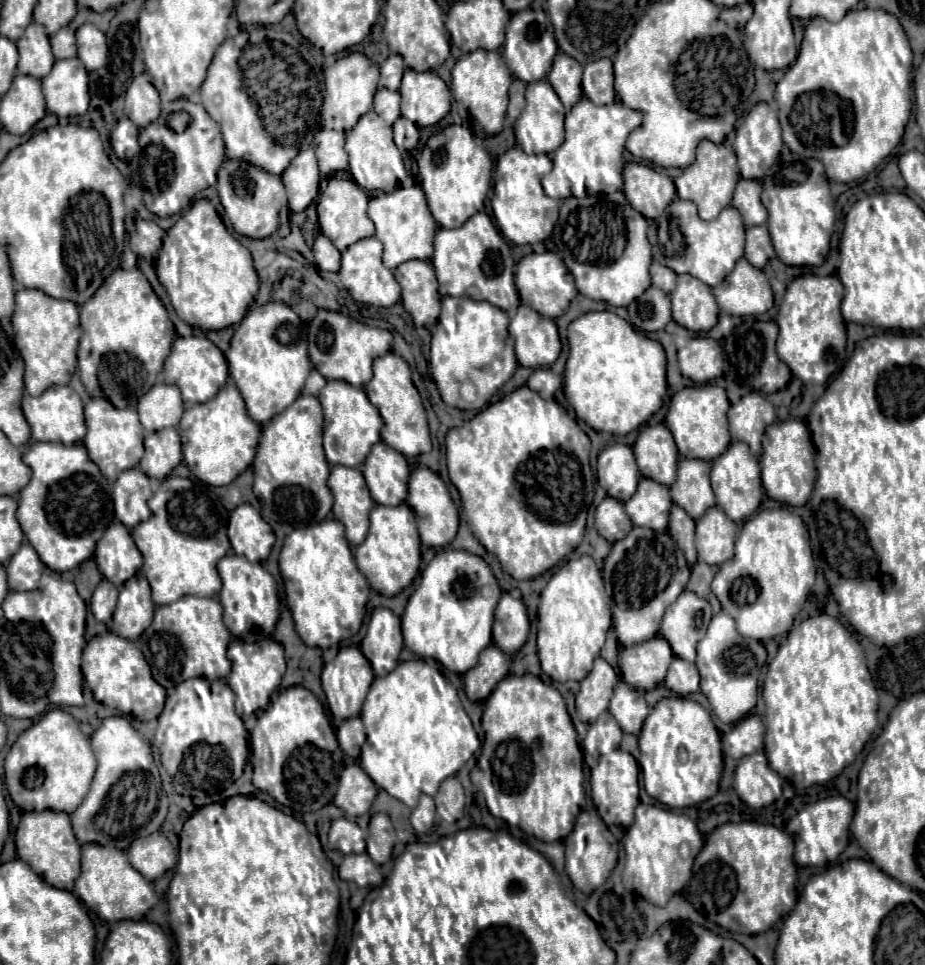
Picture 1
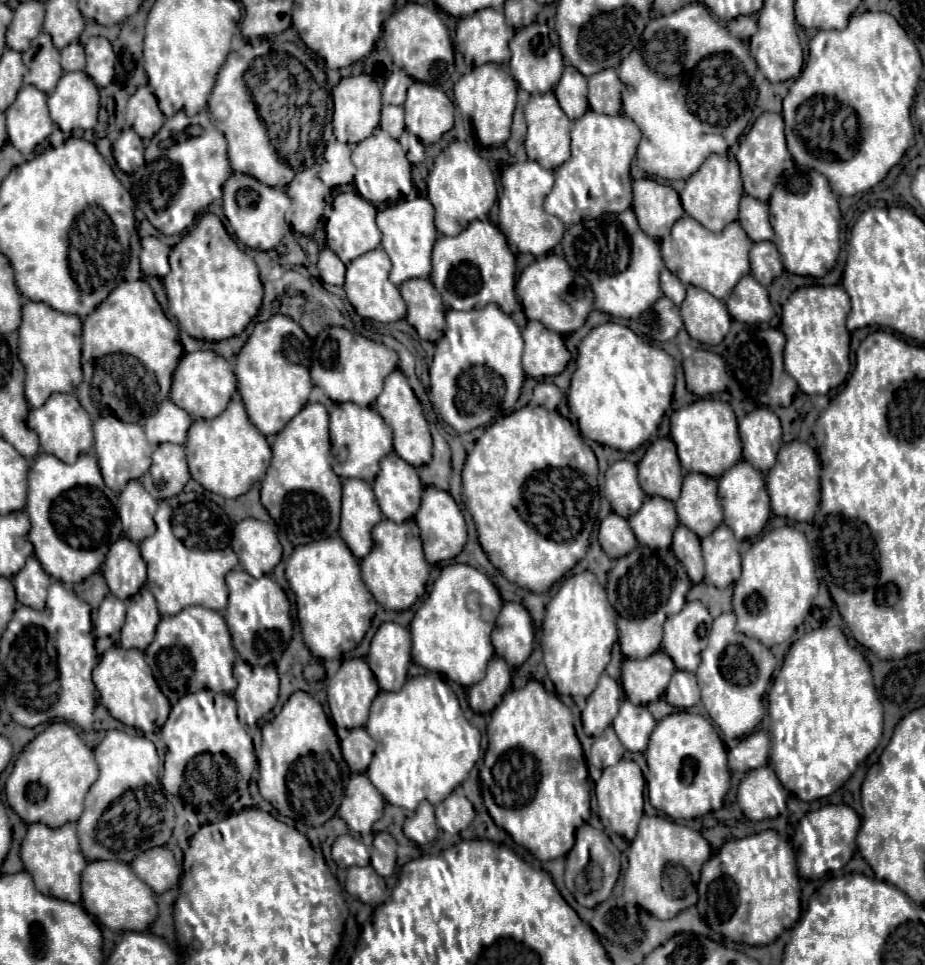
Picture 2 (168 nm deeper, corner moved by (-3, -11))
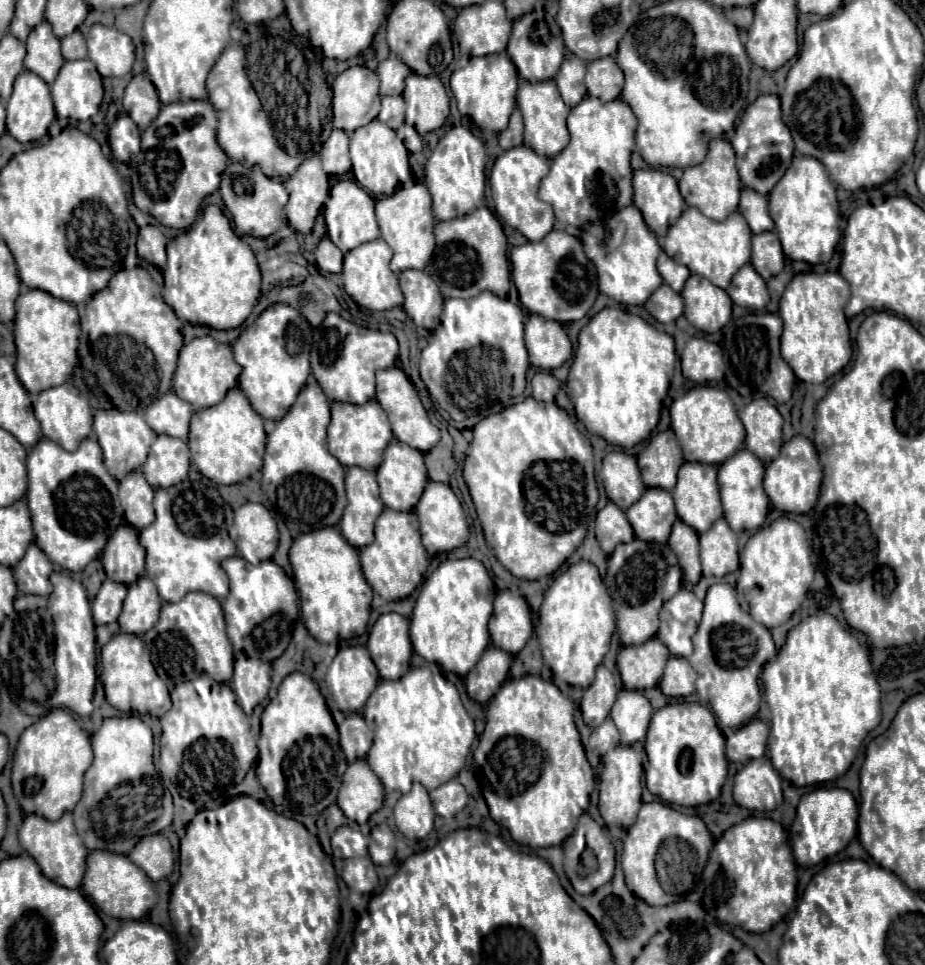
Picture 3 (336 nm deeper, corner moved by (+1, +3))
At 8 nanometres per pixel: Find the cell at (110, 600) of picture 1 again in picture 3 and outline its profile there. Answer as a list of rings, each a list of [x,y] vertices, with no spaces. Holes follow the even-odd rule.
[[[105,580],[97,598],[93,600],[93,620],[95,624],[109,624],[115,622],[121,614],[121,606],[127,594],[127,586],[113,582],[113,580]]]

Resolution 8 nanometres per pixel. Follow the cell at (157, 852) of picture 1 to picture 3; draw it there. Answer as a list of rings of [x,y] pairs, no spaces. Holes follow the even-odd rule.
[[[163,834],[145,836],[131,850],[129,860],[135,866],[141,866],[141,870],[145,870],[145,874],[155,882],[161,878],[167,878],[175,866],[175,856],[173,856],[171,844]]]

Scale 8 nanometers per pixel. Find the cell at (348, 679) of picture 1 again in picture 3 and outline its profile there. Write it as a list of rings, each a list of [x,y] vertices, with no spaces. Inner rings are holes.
[[[349,646],[337,652],[327,670],[325,682],[341,710],[357,712],[375,690],[379,672],[365,646]]]

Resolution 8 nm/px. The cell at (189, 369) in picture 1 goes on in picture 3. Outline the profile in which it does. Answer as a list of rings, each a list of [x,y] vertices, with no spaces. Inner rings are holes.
[[[211,336],[195,338],[193,342],[185,344],[179,354],[179,366],[173,378],[173,390],[179,398],[187,400],[195,410],[203,410],[215,406],[225,398],[225,394],[237,386],[241,374],[241,366],[233,360],[233,350],[227,344],[215,342]]]

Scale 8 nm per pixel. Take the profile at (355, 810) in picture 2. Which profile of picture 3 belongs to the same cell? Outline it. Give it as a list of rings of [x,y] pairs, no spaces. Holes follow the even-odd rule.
[[[357,760],[347,766],[337,804],[343,814],[359,826],[367,824],[369,816],[381,808],[383,784],[365,760]]]

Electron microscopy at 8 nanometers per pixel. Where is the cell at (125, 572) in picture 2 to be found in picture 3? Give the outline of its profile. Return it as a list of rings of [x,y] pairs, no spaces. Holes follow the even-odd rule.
[[[119,526],[109,538],[101,562],[107,578],[121,584],[133,584],[139,576],[143,576],[145,550],[139,544],[137,530],[133,530],[133,526]]]

